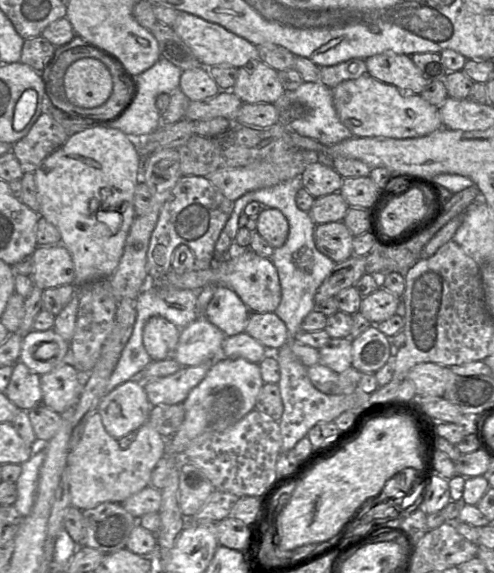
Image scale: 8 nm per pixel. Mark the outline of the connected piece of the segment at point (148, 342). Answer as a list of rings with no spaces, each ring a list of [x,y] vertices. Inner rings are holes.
[[[154,316],[148,319],[143,329],[143,345],[152,361],[173,359],[176,350],[180,328],[167,319]]]

